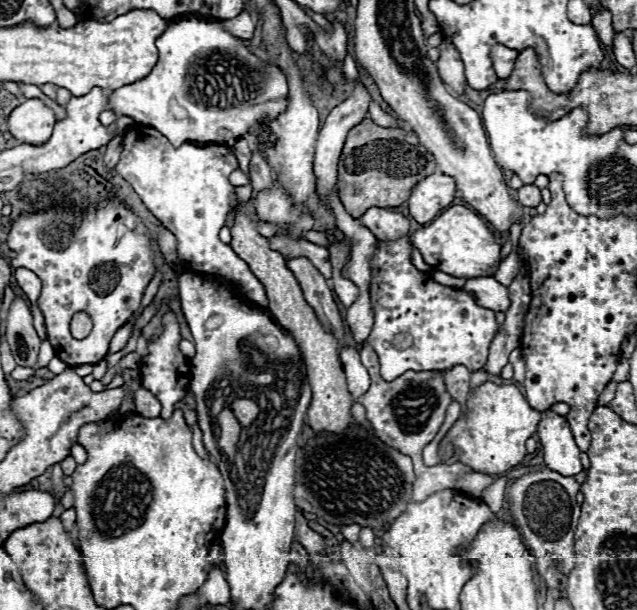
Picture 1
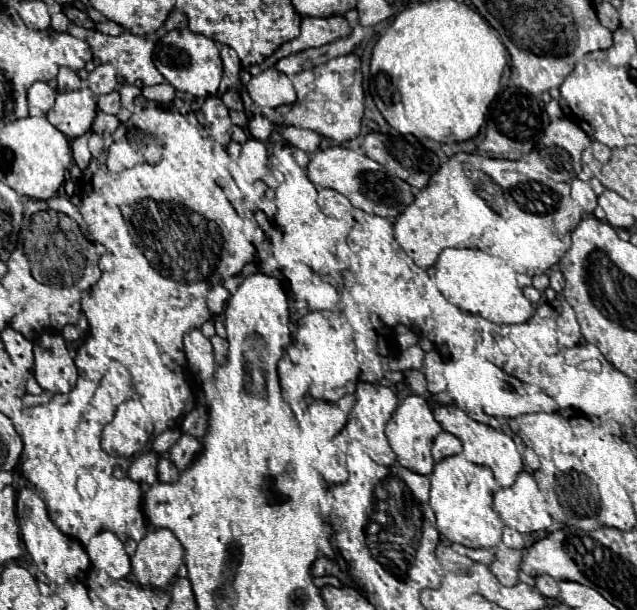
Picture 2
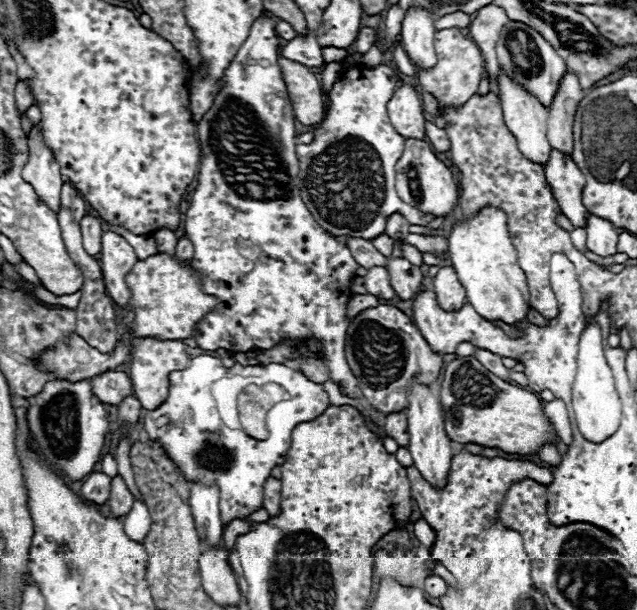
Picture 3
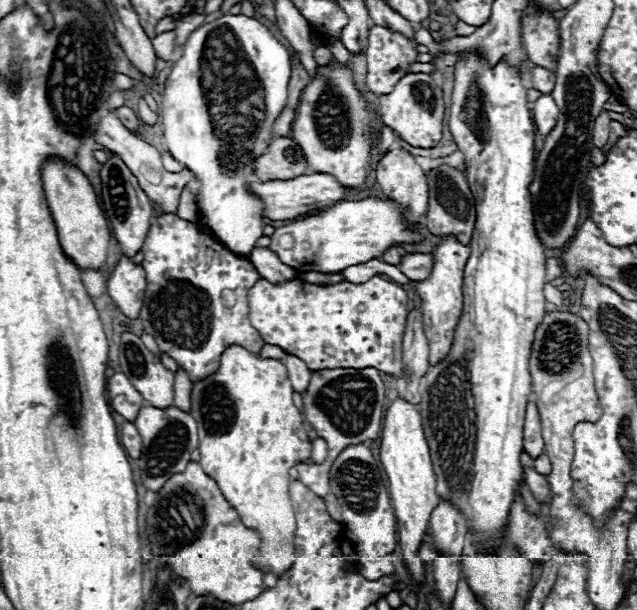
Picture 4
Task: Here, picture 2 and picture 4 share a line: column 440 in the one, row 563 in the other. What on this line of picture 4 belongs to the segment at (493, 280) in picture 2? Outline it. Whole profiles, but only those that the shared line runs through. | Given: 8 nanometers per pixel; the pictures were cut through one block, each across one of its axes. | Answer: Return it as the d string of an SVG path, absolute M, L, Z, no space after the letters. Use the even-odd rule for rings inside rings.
M228 346L220 370L192 386L190 414L198 422L200 466L212 476L236 508L246 528L258 532L262 544L252 564L278 578L292 568L296 518L288 494L288 470L310 458L312 442L300 410L292 402L292 384L282 362L258 358L242 346Z

